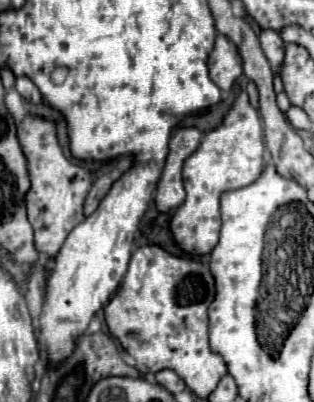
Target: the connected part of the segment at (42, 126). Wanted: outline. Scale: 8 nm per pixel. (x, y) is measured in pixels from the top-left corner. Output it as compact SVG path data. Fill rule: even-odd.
M28 113L18 125L16 125L16 137L22 145L22 153L28 163L30 173L30 189L24 197L28 221L34 227L34 241L38 253L48 255L54 259L68 237L68 233L84 221L84 201L86 195L94 183L96 171L86 169L62 153L62 147L56 137L56 121L40 115Z

